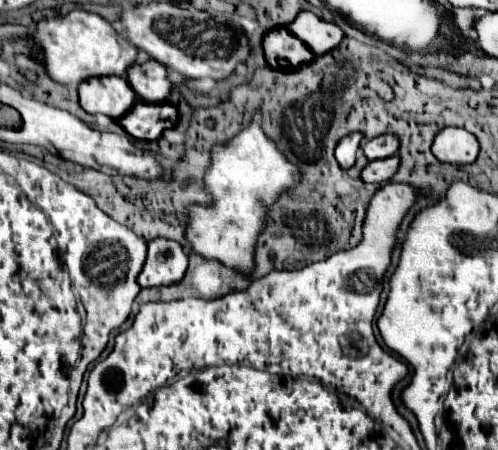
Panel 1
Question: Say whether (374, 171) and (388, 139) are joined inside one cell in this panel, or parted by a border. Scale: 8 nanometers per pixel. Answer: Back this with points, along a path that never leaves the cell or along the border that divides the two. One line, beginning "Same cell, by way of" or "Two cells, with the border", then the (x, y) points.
Two cells, with the border (368, 162), (373, 162), (373, 160), (384, 160), (385, 158), (390, 158), (391, 156), (397, 155)

